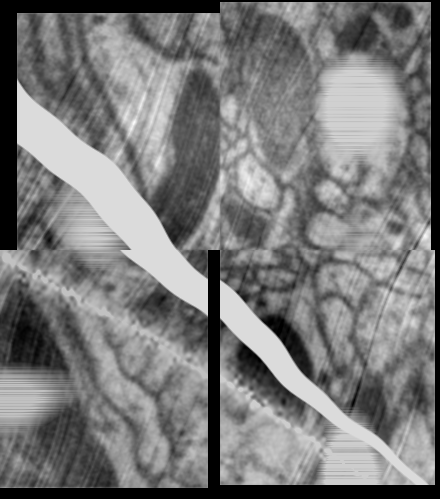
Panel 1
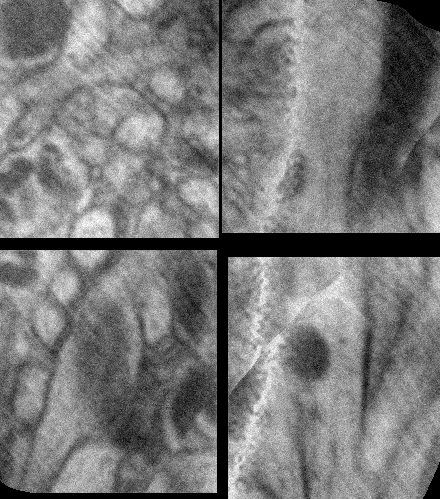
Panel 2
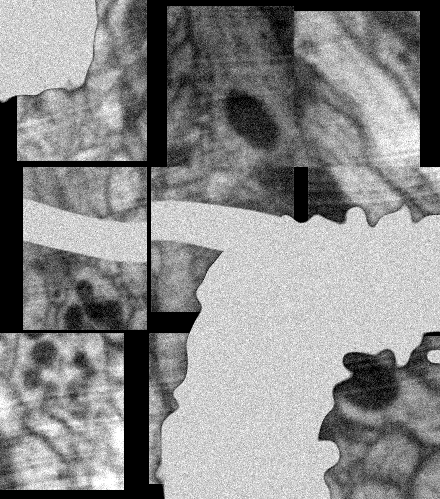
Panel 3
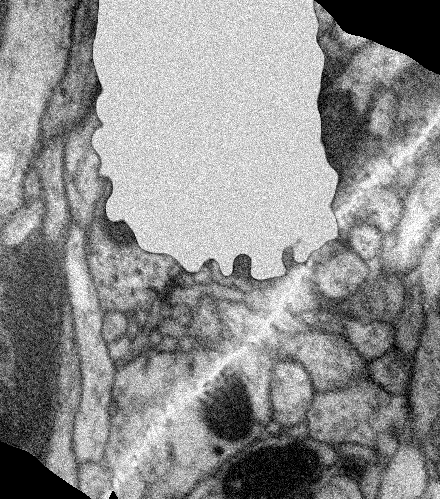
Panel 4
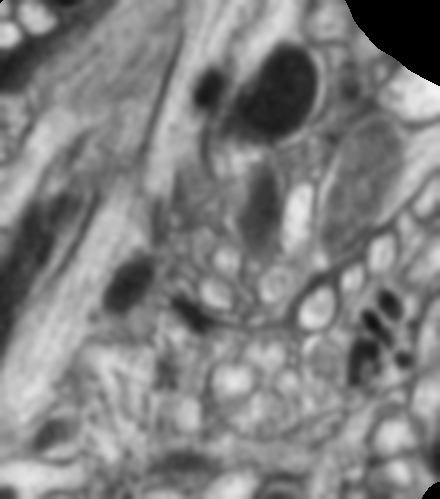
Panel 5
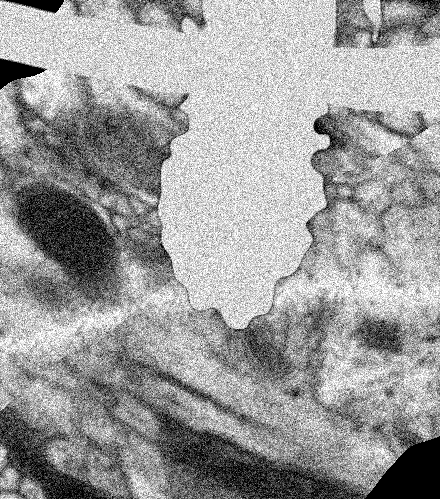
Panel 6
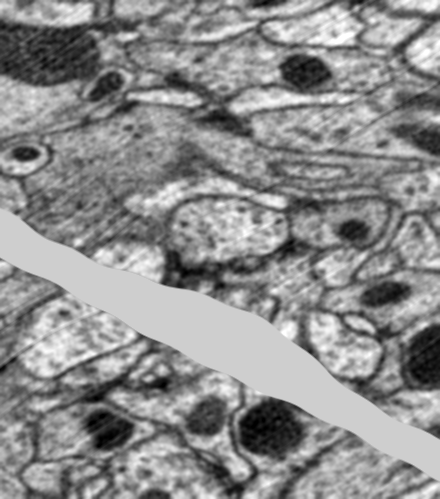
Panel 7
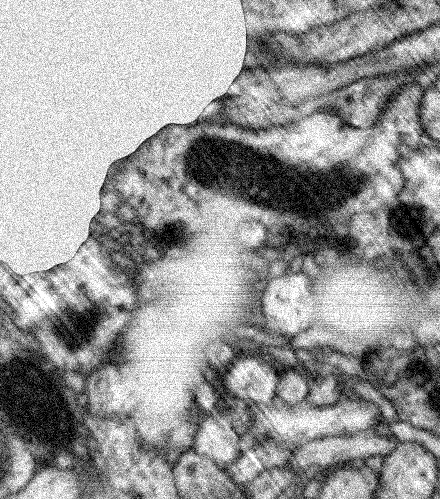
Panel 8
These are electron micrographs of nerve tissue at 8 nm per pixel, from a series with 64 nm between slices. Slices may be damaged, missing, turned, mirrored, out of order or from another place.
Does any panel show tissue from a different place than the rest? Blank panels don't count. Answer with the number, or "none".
7

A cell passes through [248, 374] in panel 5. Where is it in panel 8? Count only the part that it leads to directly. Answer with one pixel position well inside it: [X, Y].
[116, 392]

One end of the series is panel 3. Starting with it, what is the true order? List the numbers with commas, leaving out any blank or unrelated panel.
3, 2, 5, 6, 1, 4, 8

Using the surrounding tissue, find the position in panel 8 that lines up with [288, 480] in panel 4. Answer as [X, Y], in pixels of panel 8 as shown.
[51, 433]

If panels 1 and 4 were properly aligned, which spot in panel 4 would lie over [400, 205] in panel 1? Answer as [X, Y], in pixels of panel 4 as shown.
[426, 260]

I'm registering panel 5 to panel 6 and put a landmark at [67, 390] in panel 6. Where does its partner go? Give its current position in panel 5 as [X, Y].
[75, 104]

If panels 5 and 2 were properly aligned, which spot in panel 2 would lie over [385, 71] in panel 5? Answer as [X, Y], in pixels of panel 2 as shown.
[120, 476]

